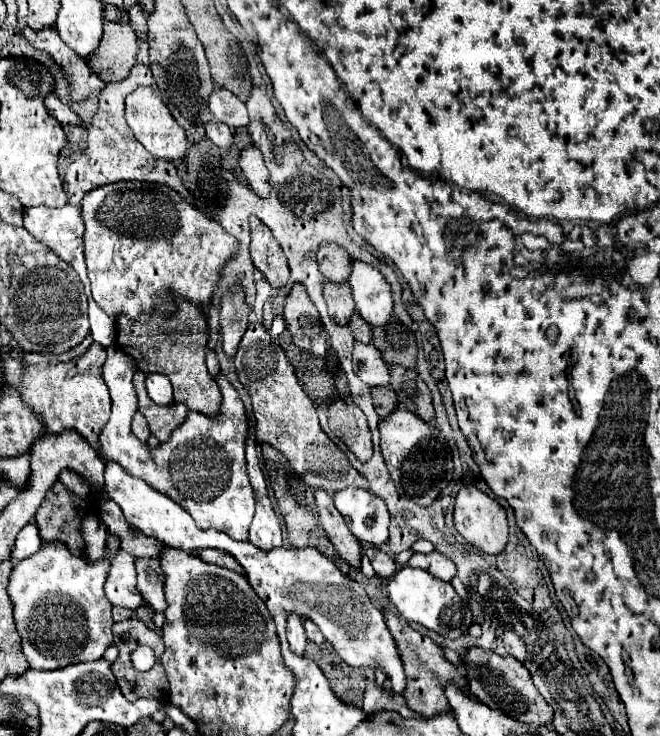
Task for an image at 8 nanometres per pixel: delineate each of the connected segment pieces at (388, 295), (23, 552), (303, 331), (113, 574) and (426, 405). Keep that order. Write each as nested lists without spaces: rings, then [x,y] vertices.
[[[355,260],[349,284],[357,312],[371,326],[385,326],[393,316],[393,292],[383,274],[375,266]]]
[[[29,522],[27,526],[21,528],[19,536],[15,538],[15,546],[13,546],[13,558],[15,560],[23,560],[31,554],[35,554],[41,548],[41,534],[39,534],[39,526],[35,522]]]
[[[293,284],[285,302],[283,316],[297,348],[319,356],[327,354],[327,332],[303,284]]]
[[[119,552],[113,558],[105,584],[105,594],[113,606],[123,606],[129,610],[137,610],[139,606],[145,606],[145,600],[137,590],[135,558],[131,554]]]
[[[389,366],[391,372],[391,388],[395,390],[399,402],[409,412],[415,412],[421,420],[433,422],[435,420],[435,408],[431,390],[423,382],[423,378],[409,368],[403,366]]]

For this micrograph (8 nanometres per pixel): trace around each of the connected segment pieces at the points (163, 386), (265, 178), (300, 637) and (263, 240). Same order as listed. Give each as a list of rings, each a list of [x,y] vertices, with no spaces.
[[[147,374],[145,386],[147,386],[149,398],[155,404],[165,406],[165,404],[173,402],[173,388],[171,388],[171,382],[167,380],[167,376],[163,376],[163,374]]]
[[[257,146],[243,150],[241,158],[239,158],[239,166],[241,166],[245,178],[249,180],[253,192],[259,194],[261,198],[267,198],[271,194],[271,184],[269,184],[269,170],[263,162],[261,150]]]
[[[291,614],[287,618],[287,640],[289,640],[293,652],[297,652],[297,654],[305,652],[307,636],[305,636],[305,630],[303,630],[303,622],[297,614]]]
[[[251,216],[251,260],[257,270],[263,272],[267,282],[275,288],[281,288],[289,280],[287,258],[273,238],[271,230],[255,216]]]

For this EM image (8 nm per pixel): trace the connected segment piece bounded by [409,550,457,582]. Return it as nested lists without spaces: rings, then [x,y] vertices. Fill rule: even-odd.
[[[415,552],[411,558],[409,558],[409,566],[413,568],[423,568],[427,570],[429,574],[433,574],[435,578],[439,580],[445,580],[445,582],[451,582],[451,578],[455,576],[455,564],[451,564],[449,558],[445,558],[441,552],[429,552],[429,554],[421,554],[421,552]]]

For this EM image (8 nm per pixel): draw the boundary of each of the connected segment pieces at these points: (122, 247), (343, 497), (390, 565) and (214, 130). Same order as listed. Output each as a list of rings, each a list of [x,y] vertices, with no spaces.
[[[119,182],[93,188],[83,198],[85,232],[85,262],[91,280],[91,292],[97,306],[113,320],[125,314],[129,320],[137,320],[141,314],[161,314],[171,318],[179,312],[175,298],[183,298],[197,306],[205,320],[209,320],[211,298],[221,280],[221,272],[227,262],[239,256],[239,240],[225,232],[217,222],[187,204],[175,190],[165,184],[149,182]]]
[[[347,488],[335,492],[333,502],[355,538],[371,546],[381,546],[389,540],[389,512],[379,496],[369,490]]]
[[[369,546],[369,548],[365,550],[365,554],[369,556],[369,560],[371,560],[377,576],[381,576],[381,578],[391,578],[391,576],[397,572],[395,560],[393,560],[385,550],[371,548],[371,546]]]
[[[217,120],[207,124],[207,138],[209,138],[215,146],[219,146],[221,150],[229,150],[229,148],[233,148],[233,144],[235,144],[233,130],[231,130],[227,124],[217,122]]]

